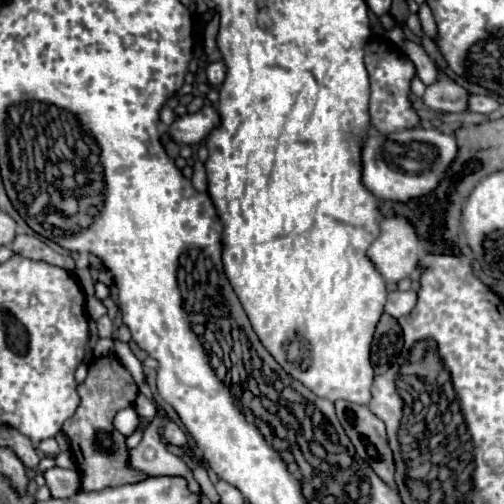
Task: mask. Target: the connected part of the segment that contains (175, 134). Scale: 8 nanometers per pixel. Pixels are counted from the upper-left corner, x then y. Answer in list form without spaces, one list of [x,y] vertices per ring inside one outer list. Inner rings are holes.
[[[204,106],[196,114],[176,118],[170,126],[170,134],[178,144],[198,144],[214,128],[220,126],[220,114],[212,106]]]

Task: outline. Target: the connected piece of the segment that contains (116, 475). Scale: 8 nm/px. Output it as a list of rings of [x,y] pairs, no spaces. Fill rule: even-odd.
[[[102,356],[88,366],[88,376],[82,384],[76,386],[76,392],[80,396],[80,404],[74,416],[64,422],[62,432],[70,438],[70,450],[72,456],[76,458],[82,476],[82,488],[90,492],[144,480],[146,476],[126,468],[128,462],[128,448],[124,444],[126,436],[116,432],[112,426],[114,414],[122,408],[132,406],[138,396],[138,386],[134,384],[130,372],[120,364],[116,356]]]

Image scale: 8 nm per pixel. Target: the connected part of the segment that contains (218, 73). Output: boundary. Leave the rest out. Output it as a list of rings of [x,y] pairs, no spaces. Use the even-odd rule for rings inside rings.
[[[212,62],[208,68],[206,68],[206,74],[208,74],[208,82],[212,86],[220,86],[222,84],[222,78],[226,74],[226,68],[220,64],[220,62]]]

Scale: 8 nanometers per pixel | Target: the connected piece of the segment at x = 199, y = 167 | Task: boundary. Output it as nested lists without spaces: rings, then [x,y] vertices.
[[[199,160],[195,161],[193,165],[193,176],[191,178],[192,185],[198,192],[207,191],[207,176],[204,165]]]

